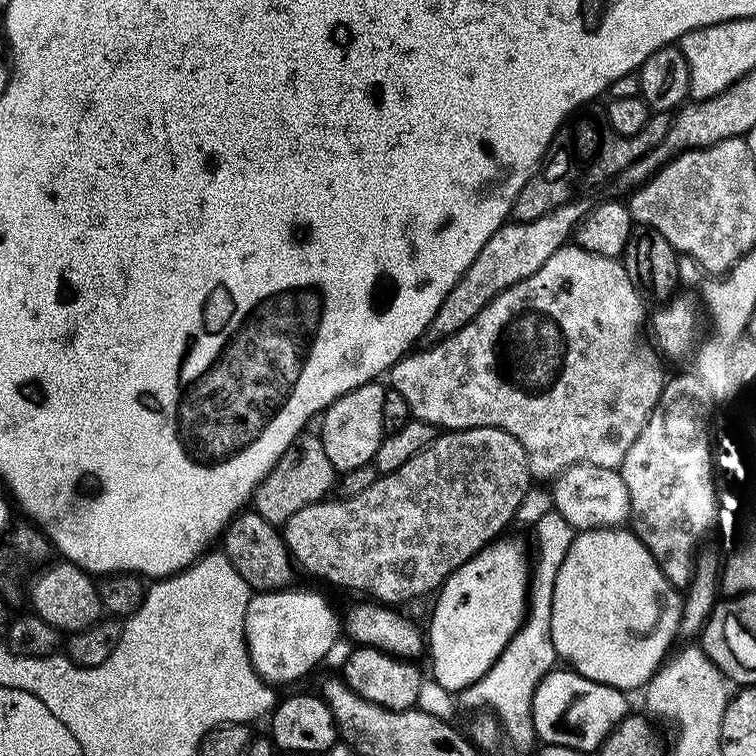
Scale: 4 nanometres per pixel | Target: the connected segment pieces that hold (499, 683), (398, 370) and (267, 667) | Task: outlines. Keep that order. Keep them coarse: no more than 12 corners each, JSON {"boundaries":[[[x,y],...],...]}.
{"boundaries":[[[554,510],[534,525],[528,615],[458,694],[520,748],[537,743],[531,700],[558,664],[554,582],[577,529]],[[575,246],[393,364],[533,481],[619,469],[666,383],[640,289]],[[256,592],[248,656],[273,686],[300,680],[342,636],[320,592]]]}

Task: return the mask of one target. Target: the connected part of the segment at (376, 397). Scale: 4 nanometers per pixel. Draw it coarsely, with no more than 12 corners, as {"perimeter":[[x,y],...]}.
{"perimeter":[[363,384],[319,417],[343,474],[375,461],[385,385]]}

